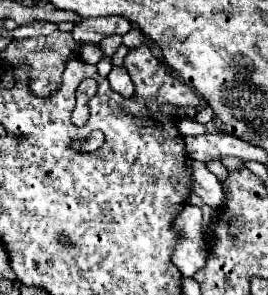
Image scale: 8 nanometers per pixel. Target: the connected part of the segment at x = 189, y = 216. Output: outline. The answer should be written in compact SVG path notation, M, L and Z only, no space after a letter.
M185 203L181 207L181 213L177 213L173 225L179 237L179 243L173 251L173 265L177 265L181 275L191 277L193 271L199 271L207 259L207 253L205 253L207 245L201 235L203 213L199 207Z

